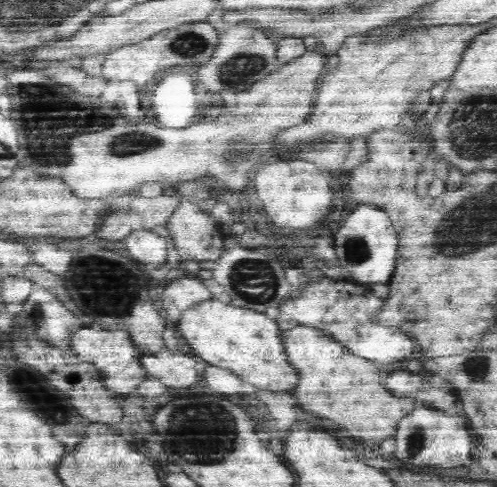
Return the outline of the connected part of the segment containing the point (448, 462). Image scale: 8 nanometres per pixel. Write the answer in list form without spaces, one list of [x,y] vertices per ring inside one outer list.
[[[416,408],[410,416],[398,420],[394,436],[394,460],[406,466],[430,468],[430,470],[448,470],[462,466],[472,452],[472,440],[466,430],[464,420],[458,416],[446,416],[442,412],[432,412],[426,408]]]

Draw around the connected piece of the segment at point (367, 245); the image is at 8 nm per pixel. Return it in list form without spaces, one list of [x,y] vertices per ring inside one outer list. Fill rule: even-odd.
[[[370,205],[342,206],[340,212],[348,218],[348,222],[340,226],[333,244],[344,276],[350,276],[352,280],[368,286],[389,284],[396,268],[398,248],[396,230],[391,218],[384,214],[384,210]]]

